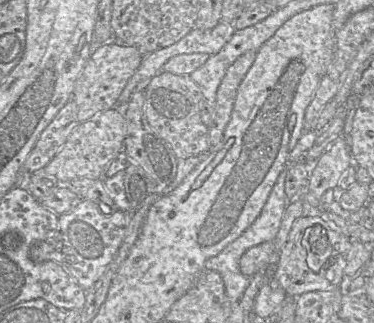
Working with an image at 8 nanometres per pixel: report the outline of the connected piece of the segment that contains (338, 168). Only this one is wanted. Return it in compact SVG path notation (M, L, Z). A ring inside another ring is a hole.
M345 137L339 138L316 161L311 172L307 194L302 202L312 207L319 205L322 195L329 189L335 189L343 171L352 166L353 161Z

